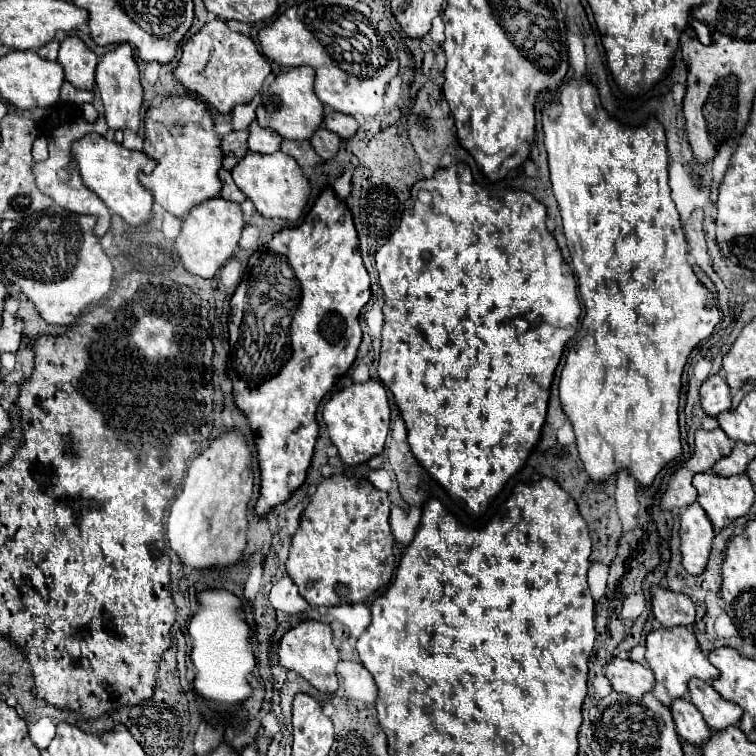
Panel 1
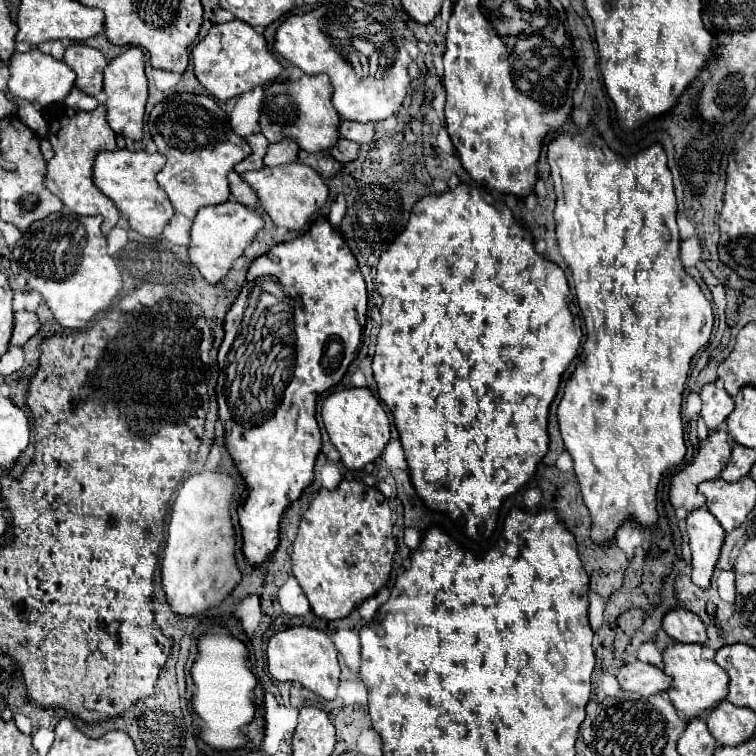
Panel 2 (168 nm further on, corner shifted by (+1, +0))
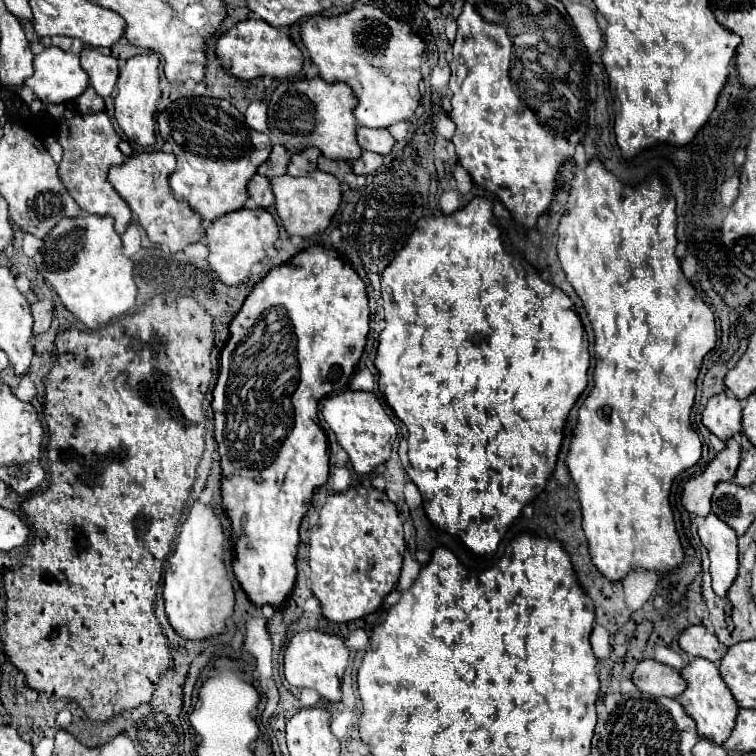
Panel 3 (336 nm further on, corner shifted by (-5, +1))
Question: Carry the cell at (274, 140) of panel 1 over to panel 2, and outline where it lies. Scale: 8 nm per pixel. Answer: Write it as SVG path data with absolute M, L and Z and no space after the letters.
M292 140L268 144L268 154L264 156L264 164L266 166L278 166L284 162L296 162L296 152L298 152L298 146Z

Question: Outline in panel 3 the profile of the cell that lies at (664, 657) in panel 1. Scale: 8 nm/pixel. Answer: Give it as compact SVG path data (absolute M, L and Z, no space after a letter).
M692 659L684 669L682 669L682 677L686 679L688 687L686 691L680 695L680 703L686 709L686 713L690 713L690 717L696 721L698 725L698 735L704 739L710 739L716 745L722 745L726 741L726 737L730 737L732 729L734 729L734 721L738 715L738 703L734 701L730 689L726 689L718 665L706 659Z

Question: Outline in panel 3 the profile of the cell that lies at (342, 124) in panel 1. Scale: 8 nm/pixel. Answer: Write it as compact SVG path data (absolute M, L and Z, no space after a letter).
M358 127L358 143L366 151L374 151L380 155L390 155L394 147L394 137L390 135L388 129L368 129L368 127Z

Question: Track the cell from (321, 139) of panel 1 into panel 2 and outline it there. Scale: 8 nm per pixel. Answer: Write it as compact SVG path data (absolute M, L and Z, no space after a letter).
M338 138L336 146L330 148L330 154L332 154L340 164L346 164L346 162L350 162L350 160L356 158L356 154L358 154L358 144L356 144L356 142L350 142L350 140L346 140L346 138Z

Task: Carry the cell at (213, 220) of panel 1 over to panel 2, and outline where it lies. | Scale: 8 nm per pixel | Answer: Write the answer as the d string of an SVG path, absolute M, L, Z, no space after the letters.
M234 200L202 208L202 210L198 210L198 214L192 222L188 258L210 284L216 284L220 278L226 276L226 272L232 268L232 262L254 240L256 232L262 230L262 224L264 222L262 222L260 214L256 214L254 210L242 206Z

